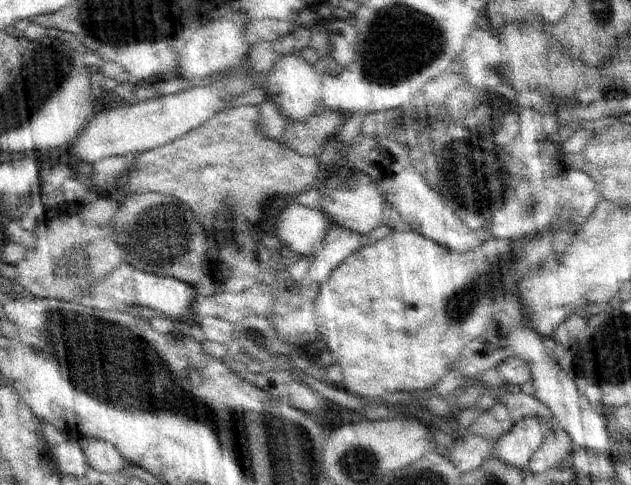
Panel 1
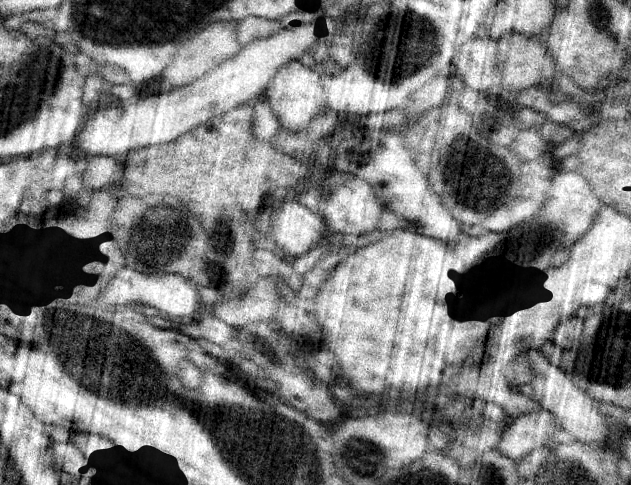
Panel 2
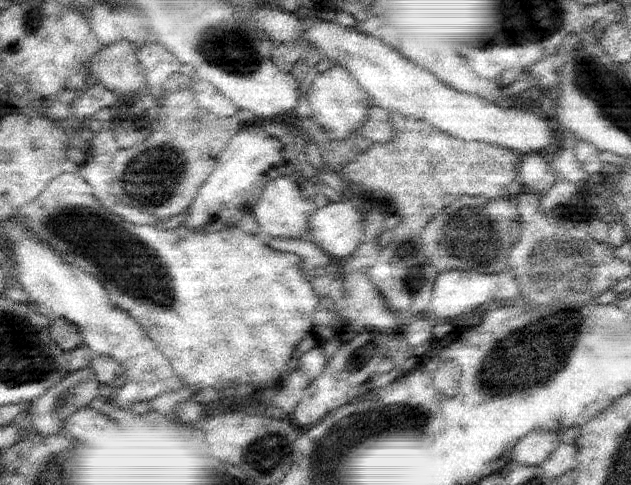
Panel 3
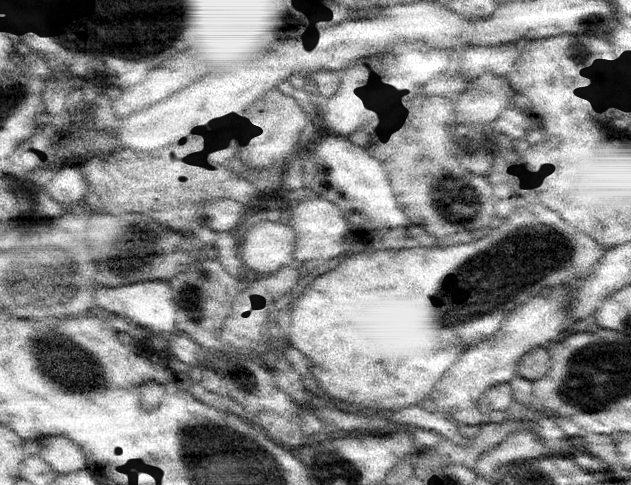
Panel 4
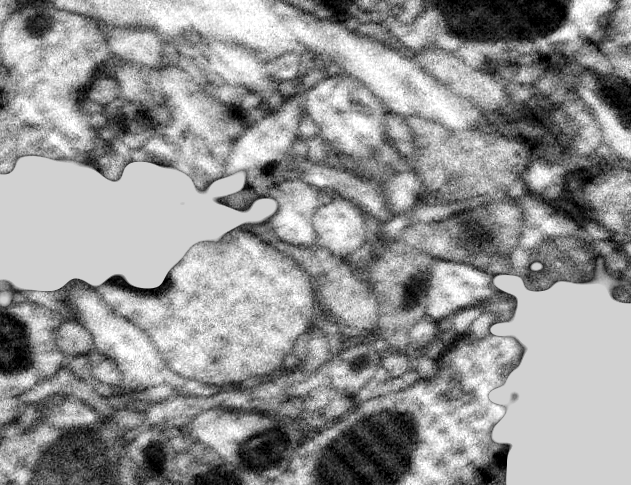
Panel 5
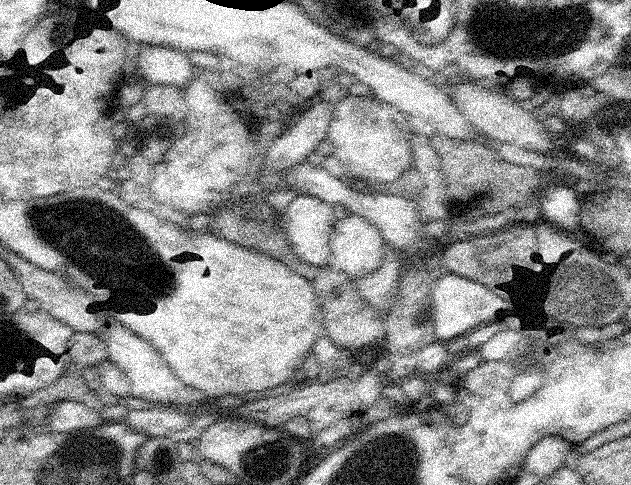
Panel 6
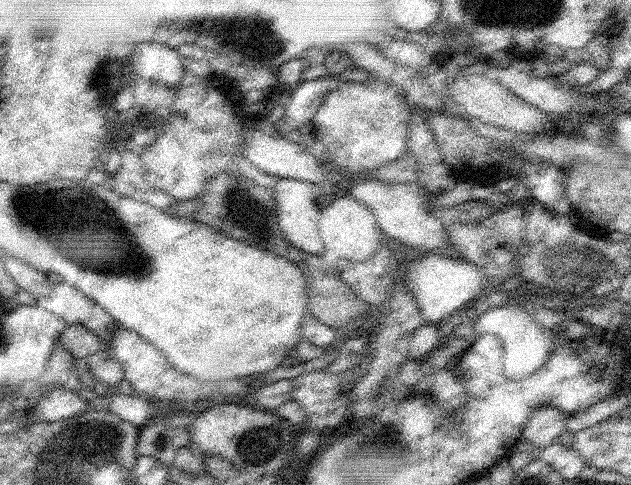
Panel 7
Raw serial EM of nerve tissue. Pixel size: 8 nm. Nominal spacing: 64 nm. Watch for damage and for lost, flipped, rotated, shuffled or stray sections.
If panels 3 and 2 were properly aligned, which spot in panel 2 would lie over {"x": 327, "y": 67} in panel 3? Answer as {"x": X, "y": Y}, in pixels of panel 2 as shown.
{"x": 303, "y": 67}

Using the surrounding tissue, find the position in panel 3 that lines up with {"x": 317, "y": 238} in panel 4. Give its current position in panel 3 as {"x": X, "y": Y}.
{"x": 290, "y": 217}

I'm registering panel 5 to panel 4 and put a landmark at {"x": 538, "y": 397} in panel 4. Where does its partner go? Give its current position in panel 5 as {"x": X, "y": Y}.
{"x": 63, "y": 369}

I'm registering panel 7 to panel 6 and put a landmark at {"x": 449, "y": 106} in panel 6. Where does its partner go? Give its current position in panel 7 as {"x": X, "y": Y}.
{"x": 432, "y": 85}

